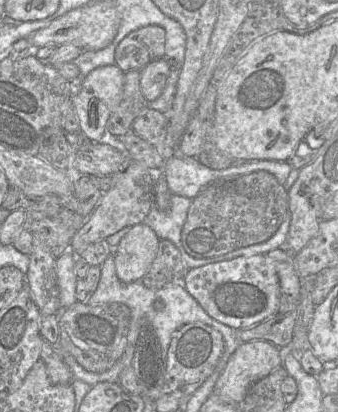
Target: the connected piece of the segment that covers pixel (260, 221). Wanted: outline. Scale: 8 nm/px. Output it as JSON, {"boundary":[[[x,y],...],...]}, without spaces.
{"boundary":[[[267,171],[217,181],[192,199],[181,232],[184,250],[196,259],[212,258],[267,241],[289,211],[288,191]]]}

